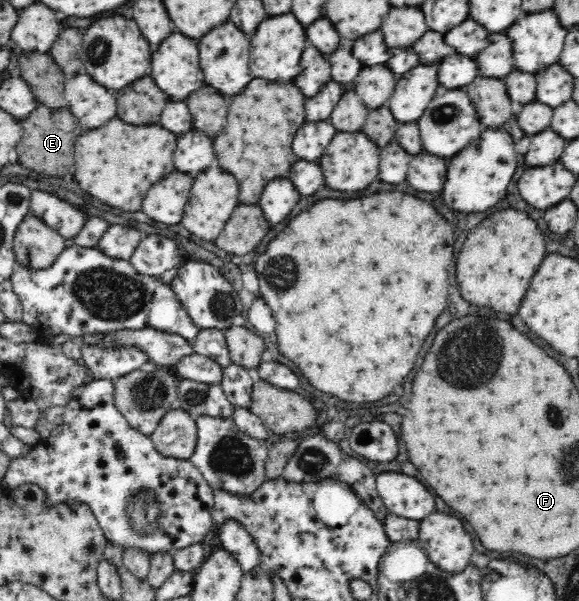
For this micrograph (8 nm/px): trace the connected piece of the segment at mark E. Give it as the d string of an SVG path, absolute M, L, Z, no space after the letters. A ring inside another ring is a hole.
M41 103L29 113L22 124L22 131L25 133L23 139L17 143L19 163L23 167L61 177L73 169L73 141L85 133L81 123L73 117L68 105L59 109L49 109Z

